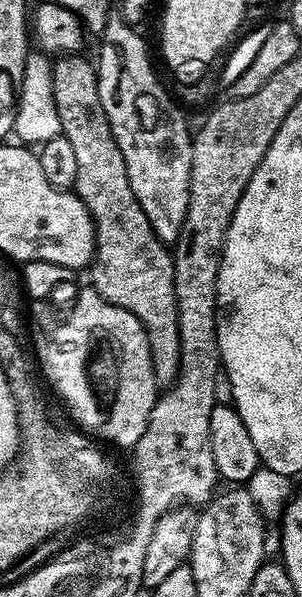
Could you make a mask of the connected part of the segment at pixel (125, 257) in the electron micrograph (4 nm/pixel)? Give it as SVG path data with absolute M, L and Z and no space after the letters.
M63 55L52 64L53 96L60 115L62 136L69 139L77 159L74 192L85 203L95 224L95 255L91 258L90 284L109 303L133 311L147 328L153 359L153 375L161 387L175 384L179 376L181 335L177 331L177 303L173 279L172 250L149 227L149 218L141 211L133 187L129 187L129 171L125 171L125 155L117 147L117 139L109 127L105 107L101 107L99 75L83 55Z

